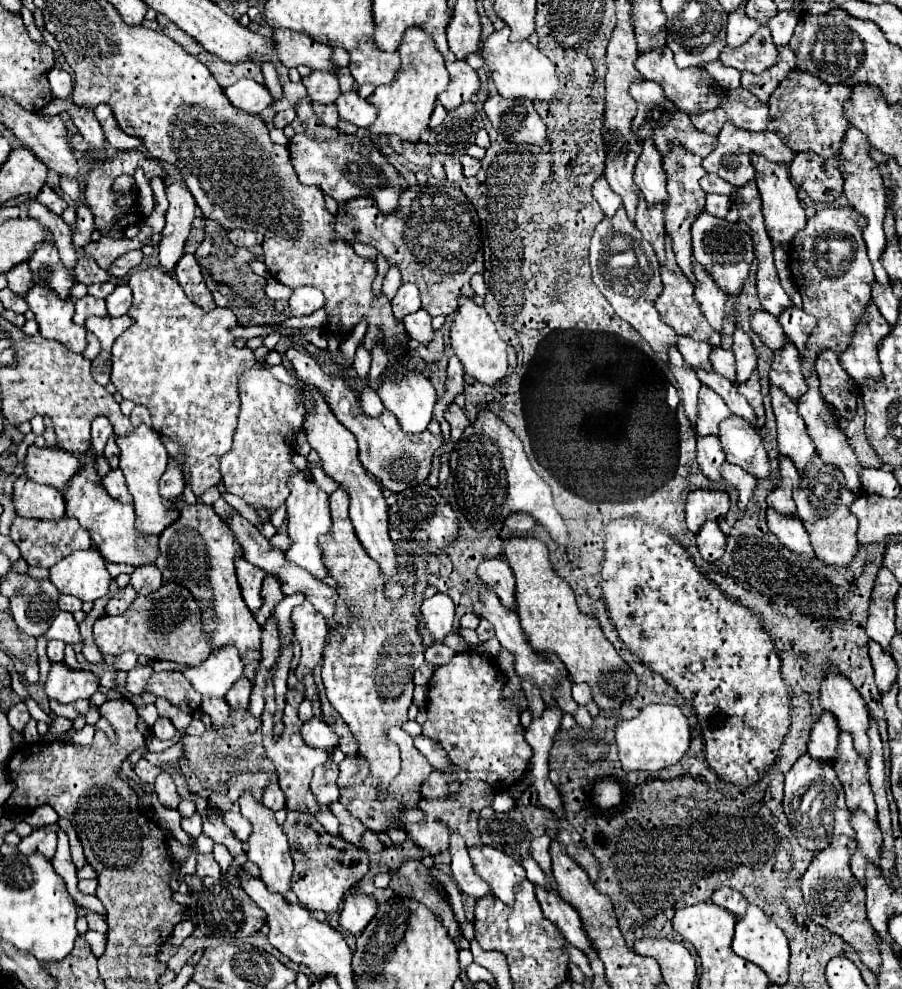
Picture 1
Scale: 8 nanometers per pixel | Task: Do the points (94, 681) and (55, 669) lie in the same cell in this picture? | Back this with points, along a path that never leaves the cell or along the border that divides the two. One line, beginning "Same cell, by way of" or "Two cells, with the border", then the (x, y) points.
Same cell, by way of (79, 676)

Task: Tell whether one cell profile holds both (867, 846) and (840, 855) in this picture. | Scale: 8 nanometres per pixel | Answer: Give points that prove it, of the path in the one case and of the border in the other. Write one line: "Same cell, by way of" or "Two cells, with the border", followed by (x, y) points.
Two cells, with the border (854, 839), (856, 841), (857, 848), (856, 851), (852, 854), (852, 857), (850, 858), (850, 866), (853, 875), (863, 885)

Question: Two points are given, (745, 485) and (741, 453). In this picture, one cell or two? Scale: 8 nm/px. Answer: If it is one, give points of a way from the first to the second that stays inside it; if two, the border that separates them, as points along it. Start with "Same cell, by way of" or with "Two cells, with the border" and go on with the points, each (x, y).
Two cells, with the border (726, 461), (747, 470), (757, 479)

